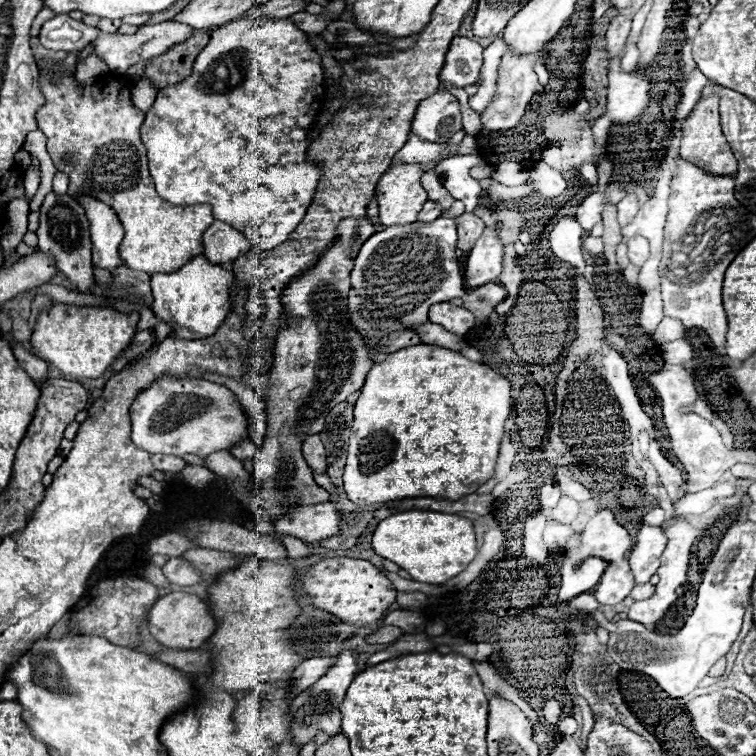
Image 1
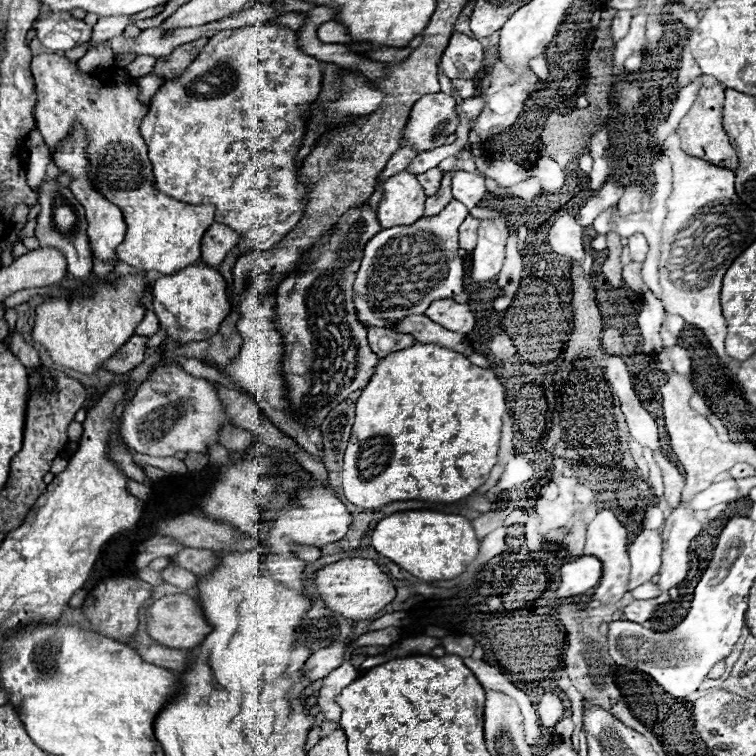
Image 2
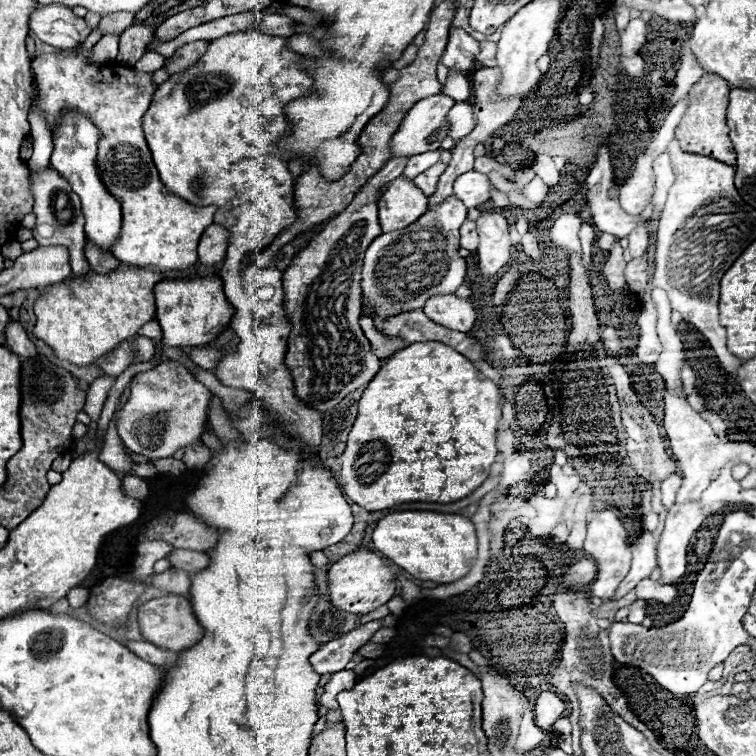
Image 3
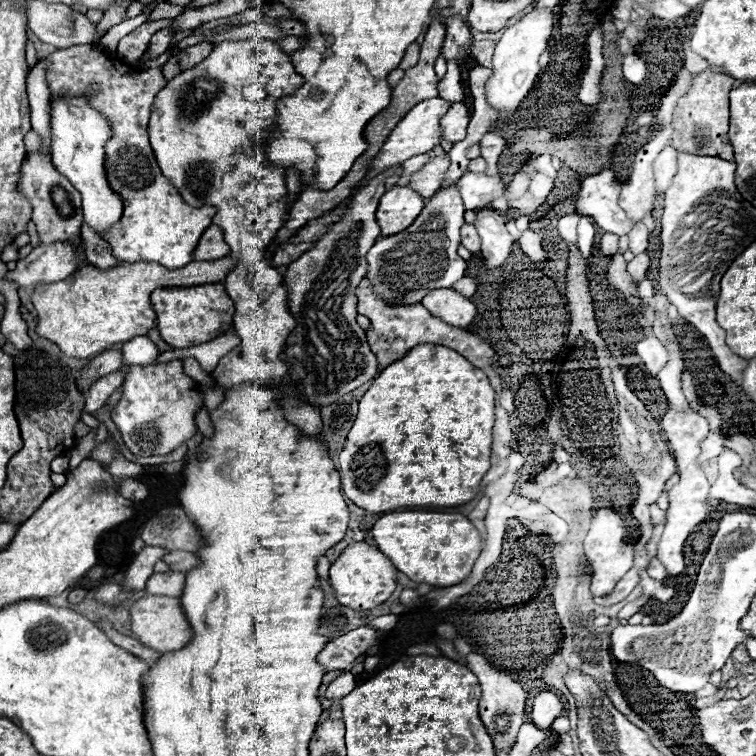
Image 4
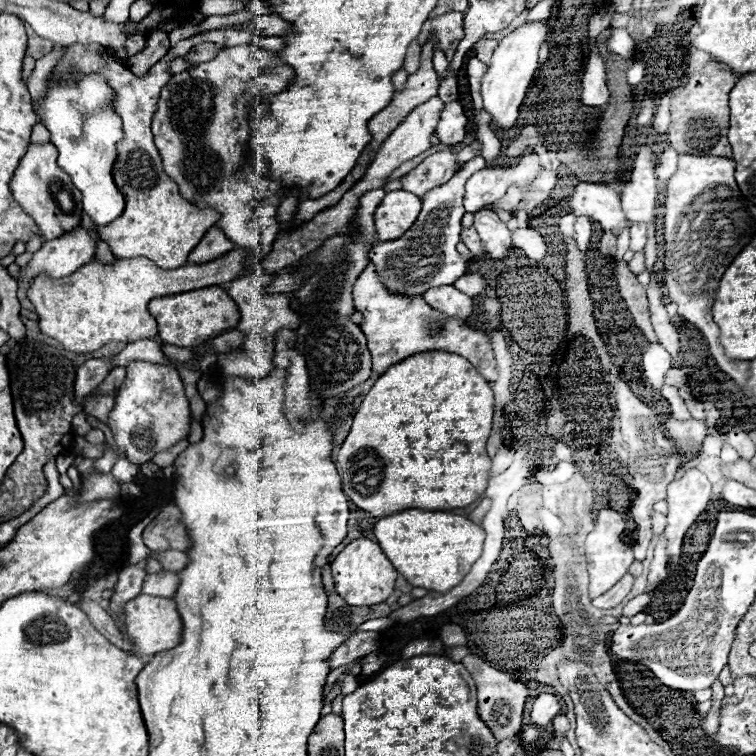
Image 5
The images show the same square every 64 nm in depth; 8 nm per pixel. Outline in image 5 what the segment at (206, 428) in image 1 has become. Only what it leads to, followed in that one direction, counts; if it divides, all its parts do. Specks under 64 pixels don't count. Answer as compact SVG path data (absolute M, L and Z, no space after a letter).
M130 362L126 366L126 378L116 392L114 408L108 414L108 428L114 436L114 446L106 442L104 456L94 462L100 474L112 472L118 456L124 456L132 464L140 466L152 460L158 452L164 452L184 440L190 428L190 404L178 370L152 362Z

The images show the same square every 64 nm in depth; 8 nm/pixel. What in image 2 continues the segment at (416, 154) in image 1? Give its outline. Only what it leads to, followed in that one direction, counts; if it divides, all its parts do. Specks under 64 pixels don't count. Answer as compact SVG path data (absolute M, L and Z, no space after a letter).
M400 148L400 150L398 150L398 152L388 160L386 168L384 168L382 174L378 176L378 182L384 182L386 178L390 178L390 176L402 172L402 170L412 162L412 158L414 158L416 154L418 154L418 152L412 150L412 148Z

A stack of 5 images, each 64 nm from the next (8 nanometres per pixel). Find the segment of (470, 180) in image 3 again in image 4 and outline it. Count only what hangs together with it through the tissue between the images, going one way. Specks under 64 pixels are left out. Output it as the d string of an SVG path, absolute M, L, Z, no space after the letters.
M468 172L460 178L460 196L466 210L480 210L506 190L504 176L488 176L486 172Z

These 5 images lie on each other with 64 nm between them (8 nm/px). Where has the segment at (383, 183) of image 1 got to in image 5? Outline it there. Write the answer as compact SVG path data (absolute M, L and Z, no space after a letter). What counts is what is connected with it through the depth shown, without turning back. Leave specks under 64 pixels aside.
M406 190L388 192L374 212L376 238L380 242L400 238L416 222L420 206L422 206L420 198L412 192Z

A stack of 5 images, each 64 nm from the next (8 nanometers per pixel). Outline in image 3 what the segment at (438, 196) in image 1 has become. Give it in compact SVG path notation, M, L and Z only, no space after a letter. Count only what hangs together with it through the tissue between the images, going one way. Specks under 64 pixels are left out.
M436 162L436 164L430 166L426 172L418 174L418 176L414 178L414 184L416 184L426 196L430 196L430 194L434 194L434 190L436 190L436 182L438 182L442 170L446 170L446 164L444 164L444 162Z

